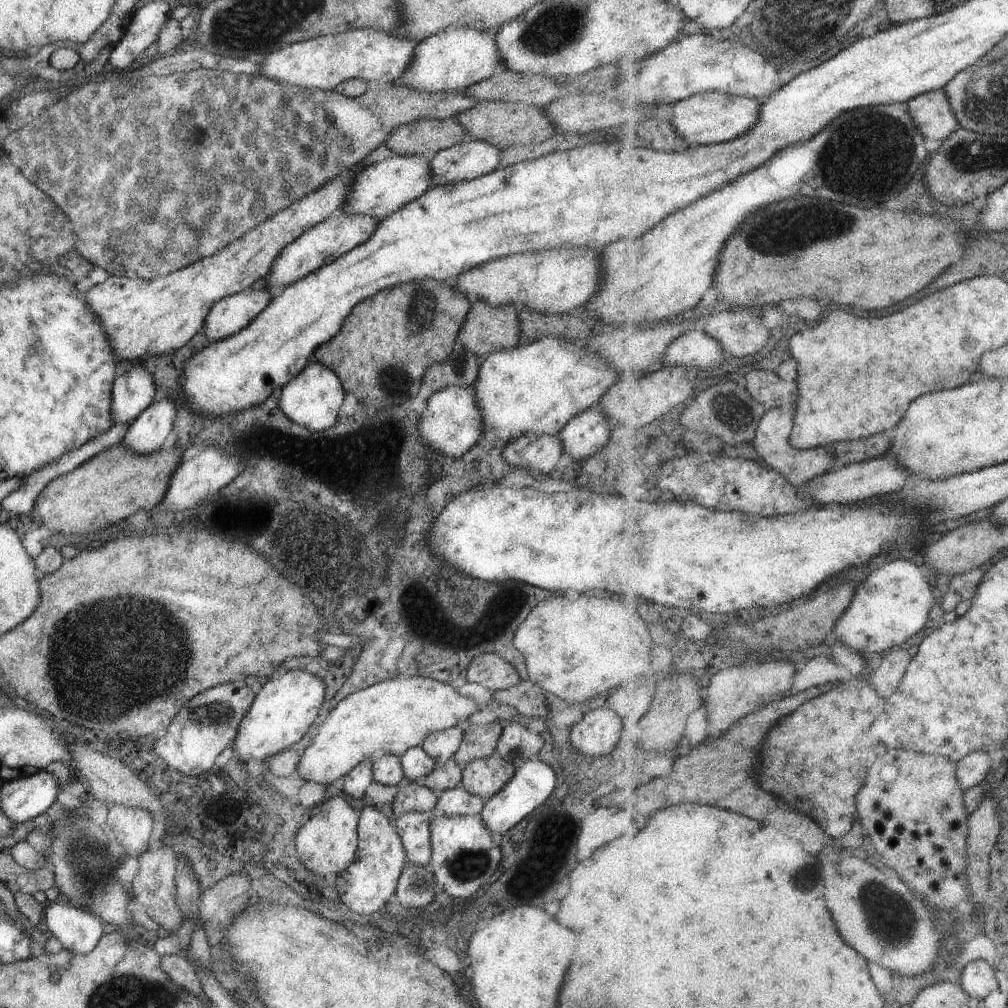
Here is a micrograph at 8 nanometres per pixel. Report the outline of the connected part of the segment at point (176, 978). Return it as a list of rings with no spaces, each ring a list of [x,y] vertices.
[[[167,955],[161,958],[161,968],[175,984],[190,992],[191,995],[199,999],[204,1005],[210,1004],[208,996],[203,992],[192,962],[185,955]]]

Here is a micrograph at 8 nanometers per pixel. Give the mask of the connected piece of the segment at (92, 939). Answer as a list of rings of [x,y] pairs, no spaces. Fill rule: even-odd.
[[[61,898],[45,905],[43,919],[44,926],[60,942],[62,948],[72,953],[91,952],[103,934],[99,918],[71,906]]]

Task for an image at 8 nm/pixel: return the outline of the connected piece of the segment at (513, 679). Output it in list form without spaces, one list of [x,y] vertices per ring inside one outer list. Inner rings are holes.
[[[483,654],[471,660],[467,668],[467,680],[495,692],[515,686],[519,682],[519,676],[517,670],[509,666],[505,660],[501,660],[499,656]]]

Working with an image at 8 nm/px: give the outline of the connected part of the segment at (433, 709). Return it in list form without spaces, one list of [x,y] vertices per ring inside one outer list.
[[[420,676],[383,679],[349,694],[338,704],[301,752],[294,776],[304,782],[330,786],[373,752],[400,757],[407,749],[421,746],[431,732],[466,725],[467,717],[484,707],[460,696],[452,686]]]

